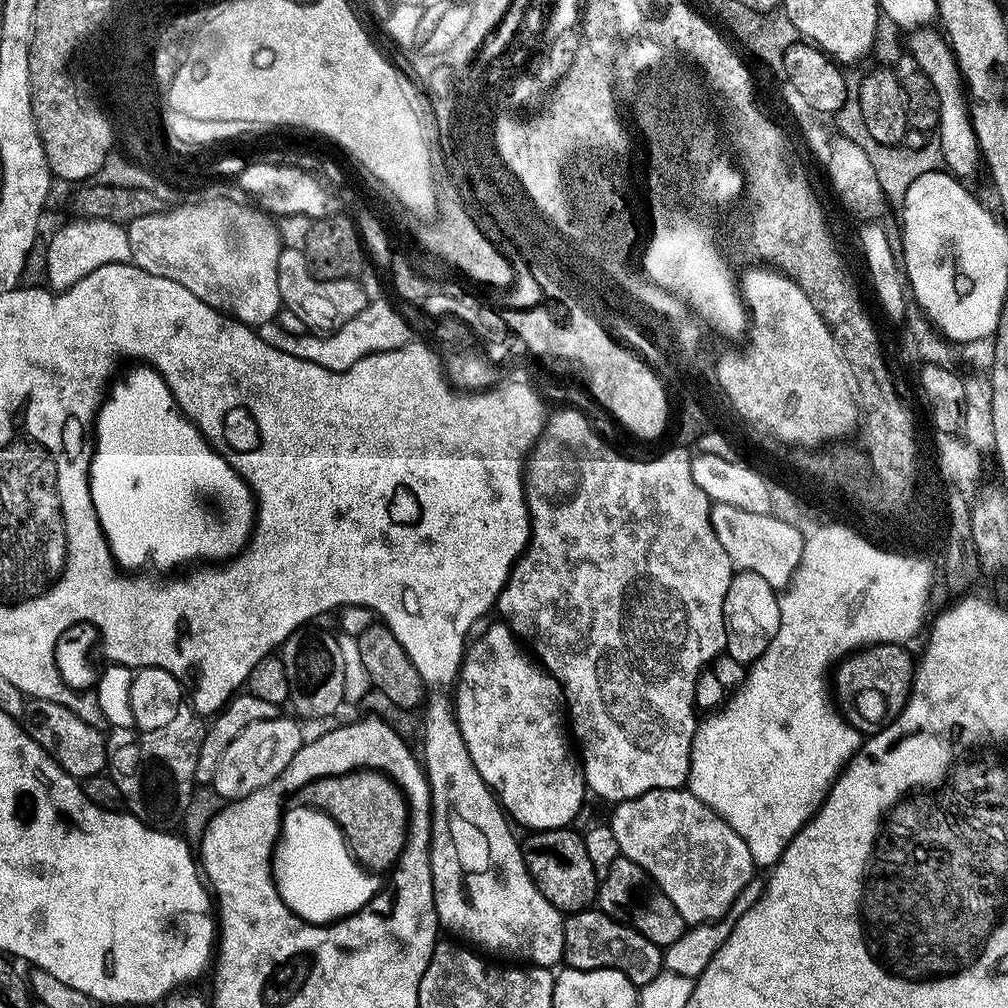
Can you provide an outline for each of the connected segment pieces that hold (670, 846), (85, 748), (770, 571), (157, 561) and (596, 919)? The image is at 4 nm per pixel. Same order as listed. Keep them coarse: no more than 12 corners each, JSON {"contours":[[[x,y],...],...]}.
{"contours":[[[690,790],[613,812],[621,855],[689,927],[724,919],[758,869]],[[29,699],[22,723],[74,779],[105,775],[105,733],[65,704]],[[712,505],[733,569],[777,590],[804,553],[798,530],[772,515]],[[147,366],[94,424],[117,565],[242,553],[252,489]],[[587,910],[565,919],[563,963],[618,970],[637,990],[666,972],[665,949]]]}

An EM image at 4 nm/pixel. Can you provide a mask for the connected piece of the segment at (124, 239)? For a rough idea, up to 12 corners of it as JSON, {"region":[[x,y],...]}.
{"region":[[76,218],[47,241],[47,283],[67,290],[132,263],[125,225]]}

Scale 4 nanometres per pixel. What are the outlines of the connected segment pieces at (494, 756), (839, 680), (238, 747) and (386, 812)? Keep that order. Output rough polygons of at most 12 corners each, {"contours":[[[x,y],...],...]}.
{"contours":[[[497,622],[454,692],[470,758],[528,830],[589,790],[564,690]],[[899,644],[849,656],[834,672],[839,703],[866,723],[902,715],[918,667]],[[295,719],[254,722],[222,754],[224,802],[270,786],[306,735]],[[383,773],[328,776],[296,793],[326,813],[365,871],[391,871],[407,797]]]}

